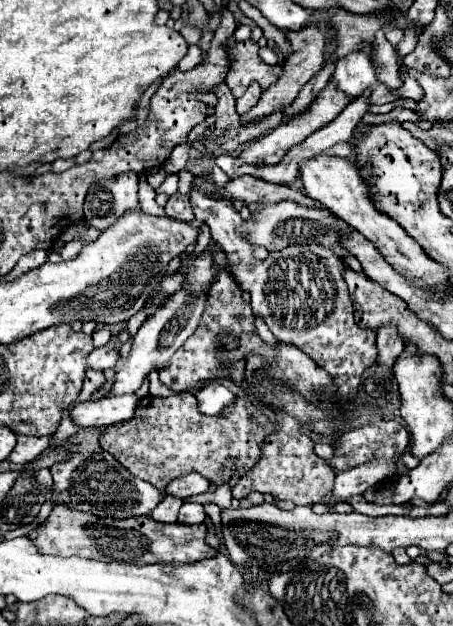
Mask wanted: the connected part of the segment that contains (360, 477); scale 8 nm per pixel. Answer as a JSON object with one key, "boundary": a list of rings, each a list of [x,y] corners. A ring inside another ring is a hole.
{"boundary":[[[371,461],[349,471],[341,471],[335,475],[335,485],[329,499],[349,499],[355,495],[363,495],[369,487],[381,483],[383,479],[395,473],[395,465],[387,461]]]}

